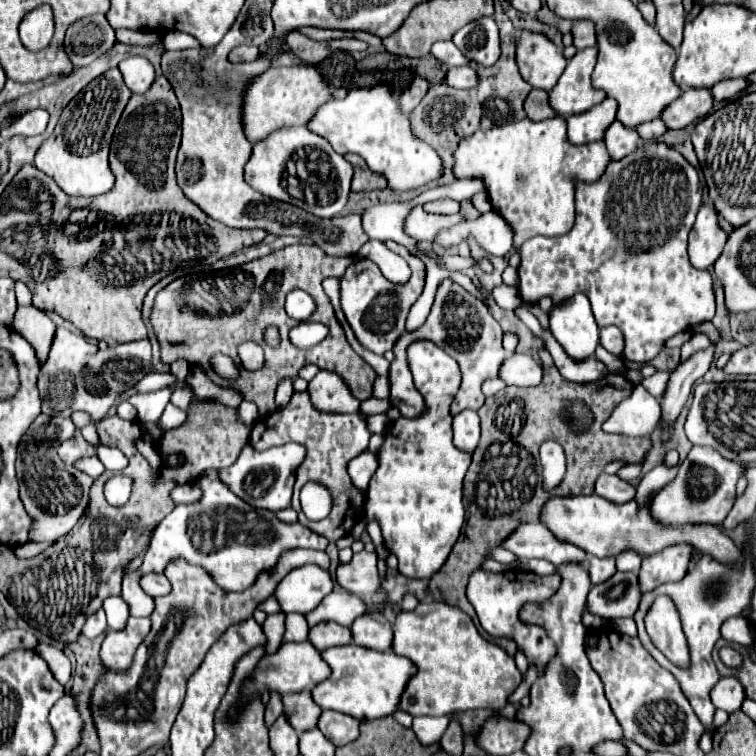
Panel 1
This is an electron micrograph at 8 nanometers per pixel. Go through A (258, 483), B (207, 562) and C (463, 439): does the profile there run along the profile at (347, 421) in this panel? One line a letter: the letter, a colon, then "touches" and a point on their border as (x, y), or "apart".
A: touches (282, 445)
B: touches (312, 529)
C: apart

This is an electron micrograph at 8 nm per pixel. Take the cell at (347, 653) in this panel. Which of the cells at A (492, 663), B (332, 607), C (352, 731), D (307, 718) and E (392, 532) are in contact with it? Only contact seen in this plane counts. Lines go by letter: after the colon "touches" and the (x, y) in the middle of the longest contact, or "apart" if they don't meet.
A: touches (411, 678)
B: apart
C: touches (343, 713)
D: touches (315, 701)
E: apart

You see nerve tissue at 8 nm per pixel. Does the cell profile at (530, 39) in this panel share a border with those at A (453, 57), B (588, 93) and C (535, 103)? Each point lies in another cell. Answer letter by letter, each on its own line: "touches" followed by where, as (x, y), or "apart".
A: apart
B: touches (559, 76)
C: touches (541, 89)

